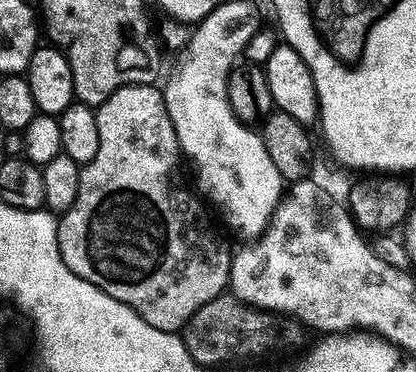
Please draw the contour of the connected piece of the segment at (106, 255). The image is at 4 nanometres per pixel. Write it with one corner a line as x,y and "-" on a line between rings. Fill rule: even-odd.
157,85
125,86
112,92
112,96
108,96
108,100
104,100
104,104
100,104
96,108
96,128
100,128
100,148
96,151
96,156
92,156
90,163
79,169
76,200
58,218
60,256
73,274
88,280
96,288
100,288
111,300
124,303
126,308
134,311
145,325
171,332
181,331
187,320
197,310
204,308
204,304
208,304
208,300
220,297
227,289
230,280
232,250
222,243
221,236
214,231
214,226
210,223
209,216
206,215
207,207
204,205
203,199
193,189
191,189
192,191
185,190
181,180
178,179
180,151
176,132
172,128
172,120
168,116
166,102
162,99
162,90

